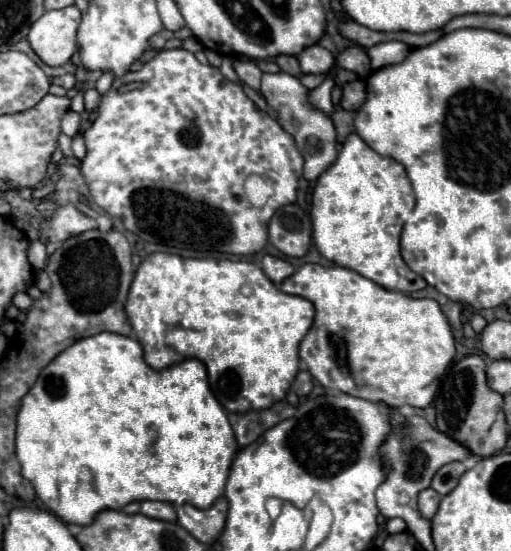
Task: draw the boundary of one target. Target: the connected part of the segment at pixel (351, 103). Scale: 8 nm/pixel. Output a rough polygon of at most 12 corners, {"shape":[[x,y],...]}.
{"shape":[[365,82],[343,86],[341,107],[359,110],[365,100]]}

